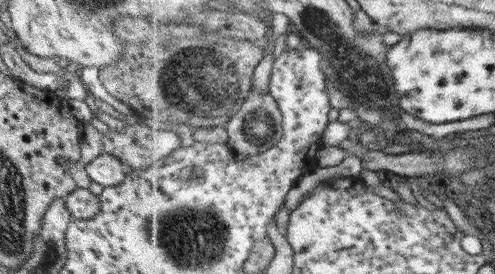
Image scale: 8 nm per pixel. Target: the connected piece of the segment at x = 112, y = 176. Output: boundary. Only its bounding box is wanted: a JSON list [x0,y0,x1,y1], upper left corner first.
[84,152,127,187]

